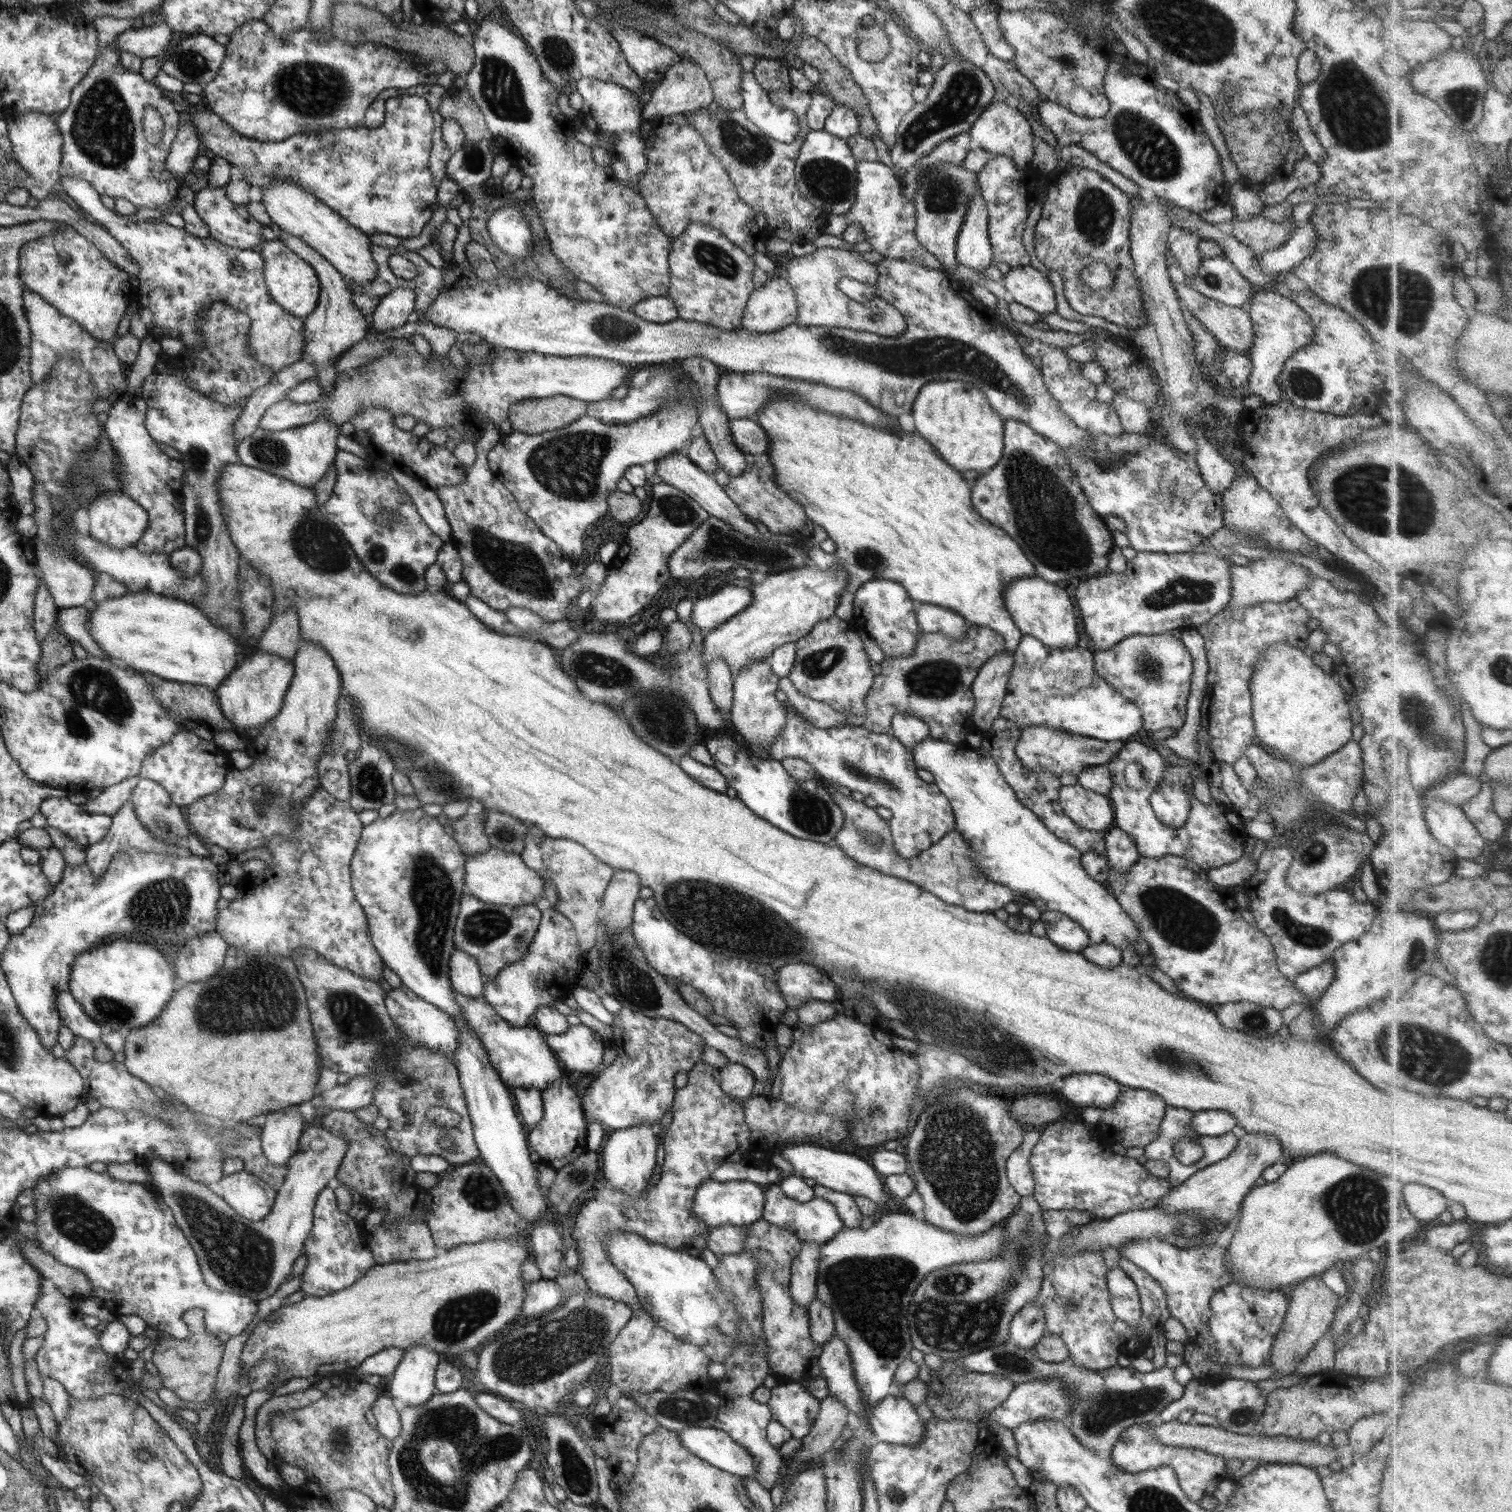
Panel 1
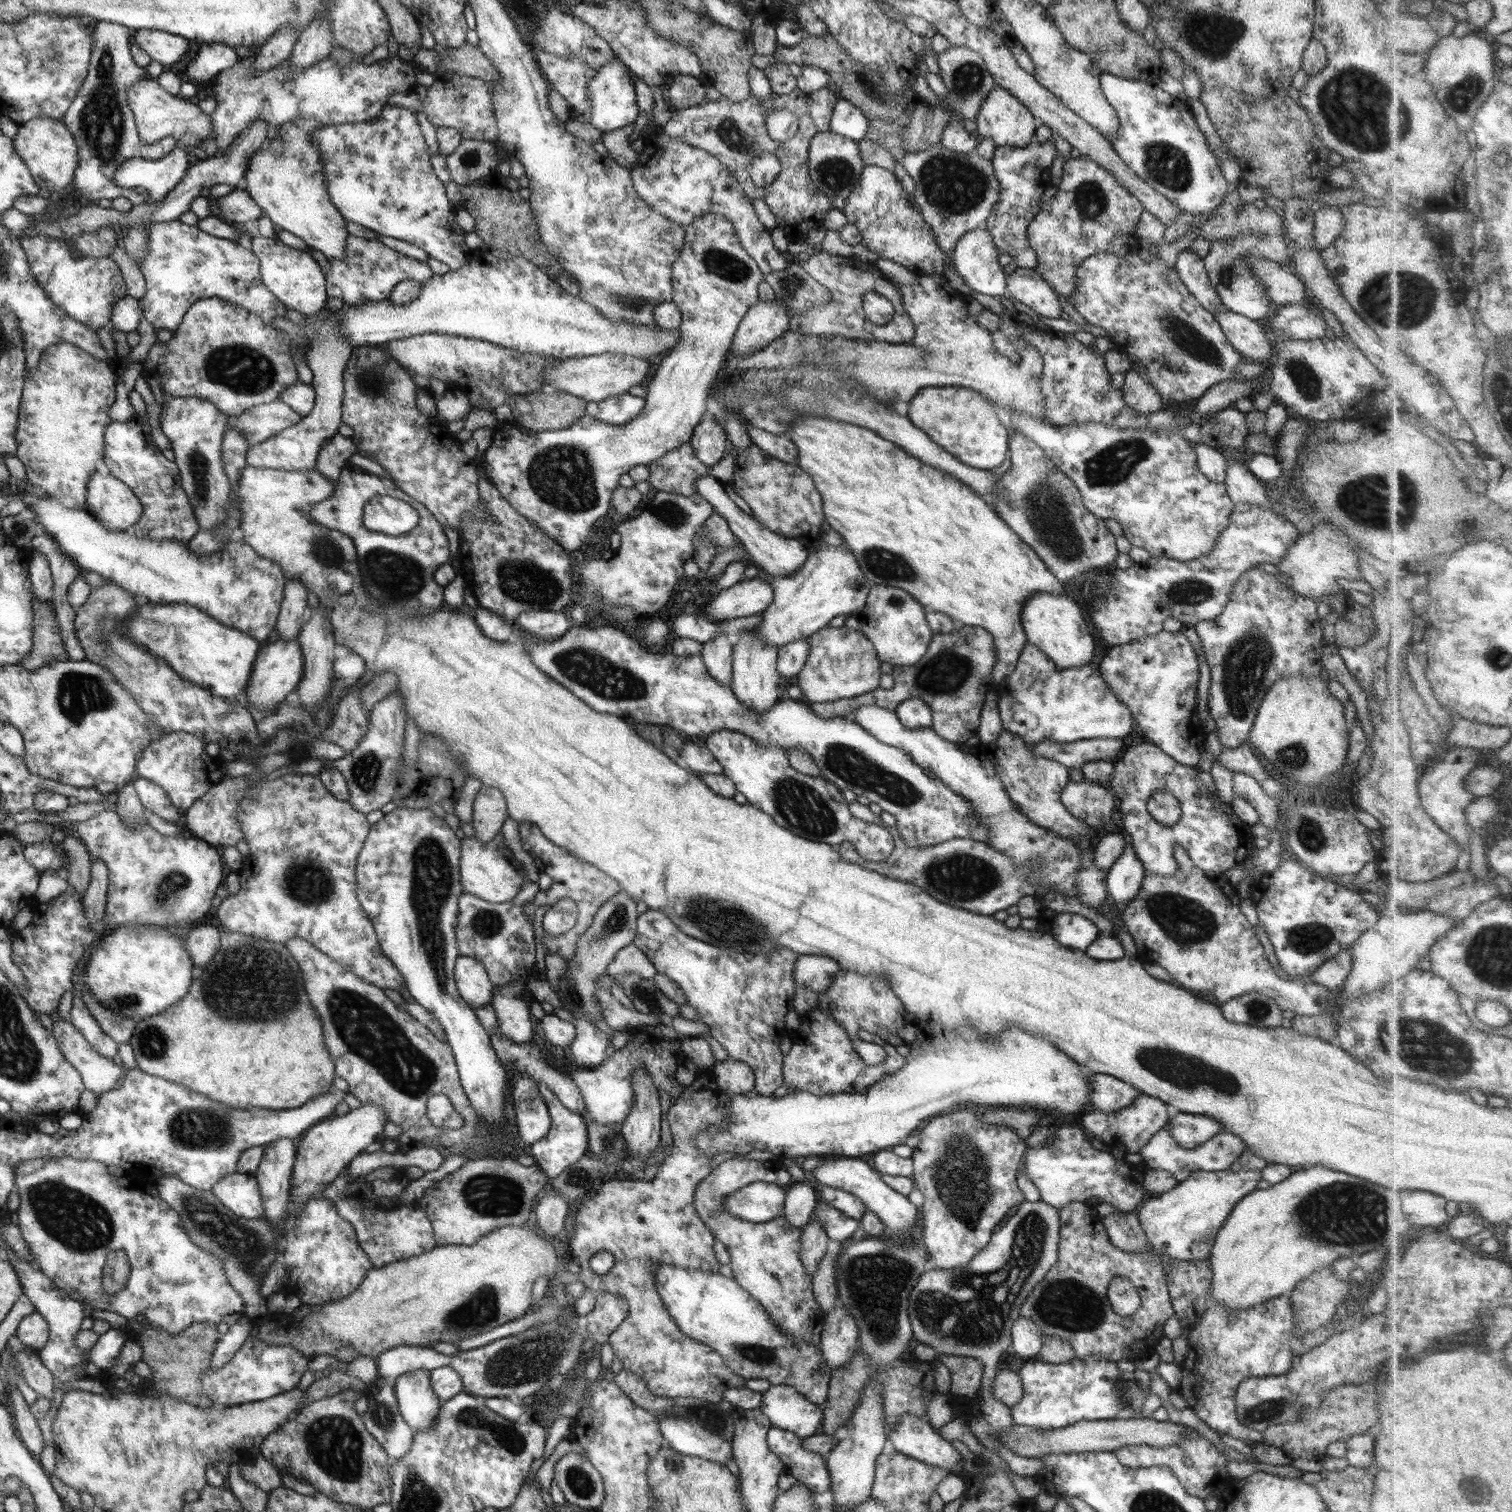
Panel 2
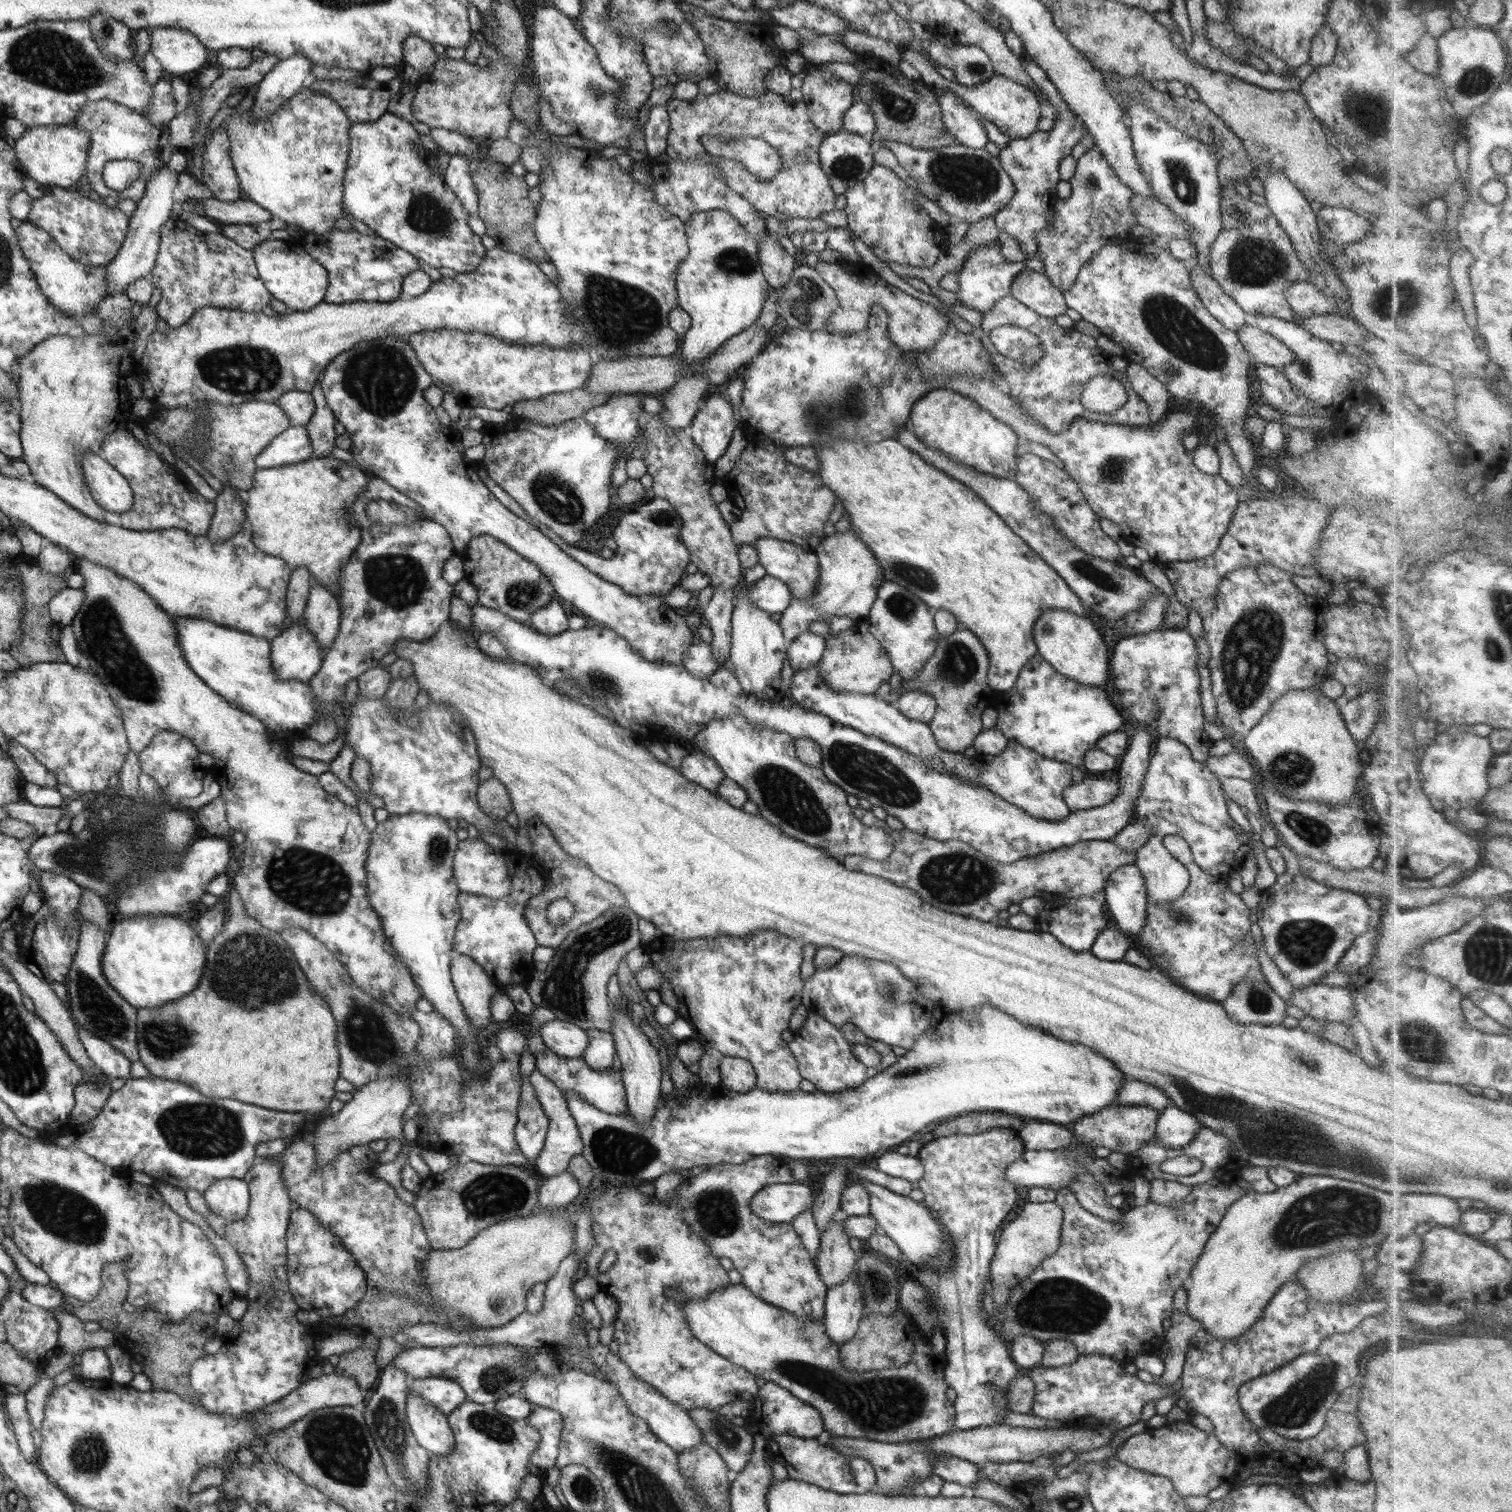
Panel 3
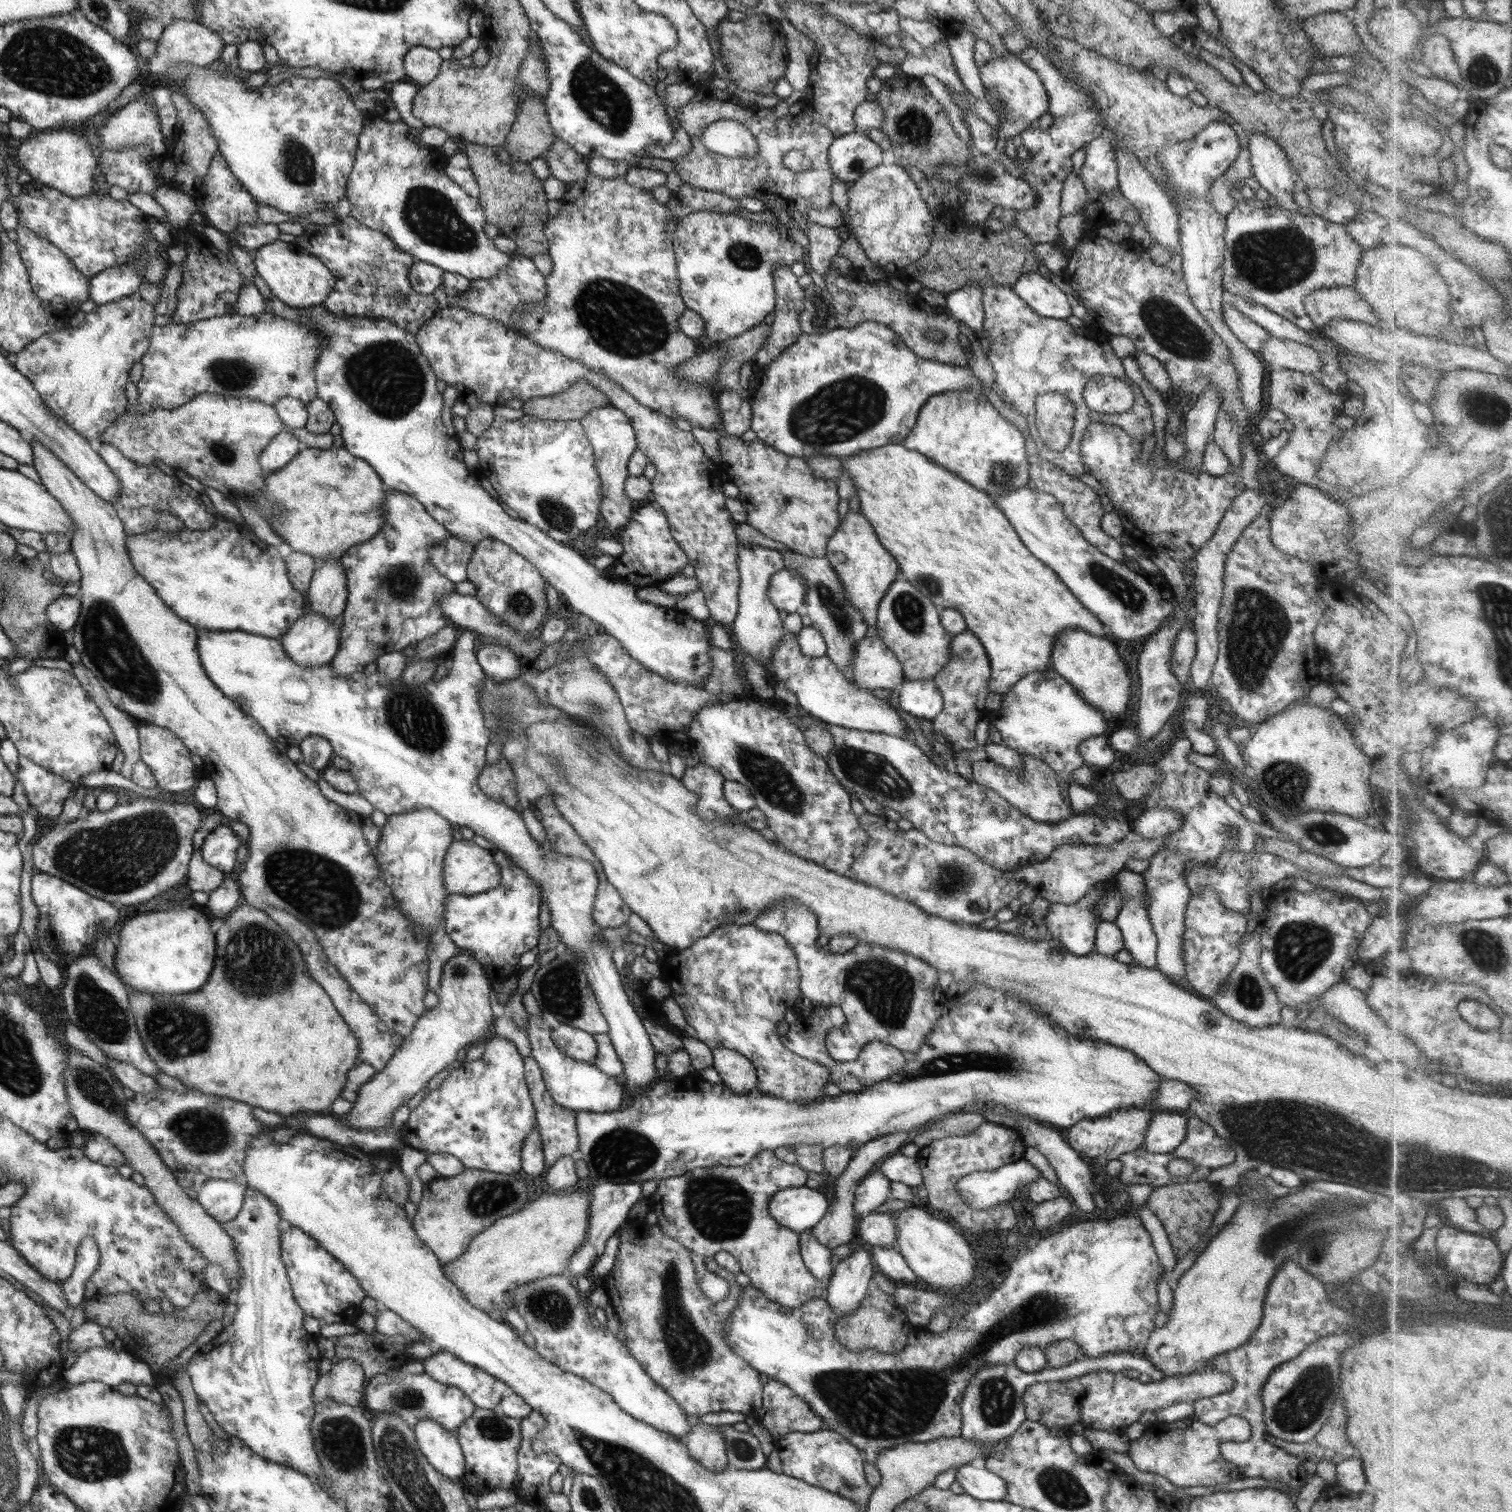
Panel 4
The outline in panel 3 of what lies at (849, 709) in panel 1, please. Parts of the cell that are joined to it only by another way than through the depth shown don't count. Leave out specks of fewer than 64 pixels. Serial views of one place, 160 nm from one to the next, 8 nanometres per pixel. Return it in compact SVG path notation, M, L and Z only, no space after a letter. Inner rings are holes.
M854 626L848 631L825 637L825 651L819 660L819 672L821 679L836 692L875 695L889 681L893 669L888 653L868 630Z

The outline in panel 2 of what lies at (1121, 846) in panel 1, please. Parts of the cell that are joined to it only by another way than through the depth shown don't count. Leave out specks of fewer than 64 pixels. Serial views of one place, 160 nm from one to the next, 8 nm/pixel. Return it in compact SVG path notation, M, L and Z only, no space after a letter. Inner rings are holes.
M1126 843L1117 861L1106 870L1109 899L1113 903L1130 904L1140 892L1146 870L1131 843Z

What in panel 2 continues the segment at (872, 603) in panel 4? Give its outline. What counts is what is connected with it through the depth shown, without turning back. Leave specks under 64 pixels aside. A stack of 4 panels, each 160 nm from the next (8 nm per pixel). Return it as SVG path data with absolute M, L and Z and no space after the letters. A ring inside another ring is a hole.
M823 542L797 571L785 577L773 577L769 583L774 593L773 603L761 612L757 634L764 644L775 647L809 637L837 616L859 615L871 585L846 544L834 547Z

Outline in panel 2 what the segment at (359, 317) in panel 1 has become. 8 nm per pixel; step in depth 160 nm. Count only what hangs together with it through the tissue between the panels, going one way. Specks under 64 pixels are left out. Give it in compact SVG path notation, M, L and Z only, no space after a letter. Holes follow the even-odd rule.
M287 309L286 314L288 319L294 324L304 327L303 334L309 336L309 340L313 342L309 344L306 361L313 372L312 385L316 390L316 404L311 414L304 416L298 422L298 425L280 432L278 435L273 436L273 438L267 439L265 443L258 444L258 446L252 446L246 454L246 461L248 466L254 468L272 468L274 470L284 470L286 472L313 471L322 445L339 432L340 423L344 422L344 413L342 412L344 395L343 379L345 368L351 358L354 345L347 339L346 335L343 335L342 332L339 331L337 320L334 315L326 317L314 330L312 330L312 324L307 323L307 316L300 314L297 310L290 309Z

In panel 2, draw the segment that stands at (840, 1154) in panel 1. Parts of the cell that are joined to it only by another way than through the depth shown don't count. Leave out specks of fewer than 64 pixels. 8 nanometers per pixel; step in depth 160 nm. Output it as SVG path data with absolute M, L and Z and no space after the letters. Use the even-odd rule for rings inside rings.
M822 1157L822 1162L818 1168L814 1168L811 1175L818 1180L820 1184L839 1188L844 1192L849 1192L861 1200L868 1210L874 1212L876 1216L885 1224L888 1235L896 1239L908 1238L918 1233L916 1206L910 1202L907 1196L896 1192L890 1188L880 1178L880 1173L874 1168L870 1168L864 1159L844 1157Z

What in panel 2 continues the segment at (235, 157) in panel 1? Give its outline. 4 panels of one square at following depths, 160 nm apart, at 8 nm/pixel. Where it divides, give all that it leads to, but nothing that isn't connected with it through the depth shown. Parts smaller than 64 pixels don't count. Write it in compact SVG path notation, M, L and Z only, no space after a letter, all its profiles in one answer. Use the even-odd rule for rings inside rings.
M141 79L129 88L129 104L136 117L136 125L141 140L145 144L154 144L166 137L174 137L178 144L198 147L203 140L212 140L214 134L213 117L204 113L197 101L172 96L158 85L156 79ZM386 104L380 116L372 122L320 127L312 132L312 136L314 143L324 151L325 166L322 169L325 169L325 180L329 181L330 199L347 222L358 223L382 236L411 242L422 248L428 257L441 260L452 270L463 268L481 255L480 251L465 243L465 232L456 224L454 208L446 198L444 184L432 172L419 118L410 109Z

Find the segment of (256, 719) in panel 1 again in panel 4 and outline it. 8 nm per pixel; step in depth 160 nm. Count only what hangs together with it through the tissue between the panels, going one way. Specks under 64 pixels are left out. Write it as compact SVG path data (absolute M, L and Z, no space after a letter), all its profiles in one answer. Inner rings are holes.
M309 610L282 635L281 643L298 666L329 664L340 650L341 624L341 616L331 620Z

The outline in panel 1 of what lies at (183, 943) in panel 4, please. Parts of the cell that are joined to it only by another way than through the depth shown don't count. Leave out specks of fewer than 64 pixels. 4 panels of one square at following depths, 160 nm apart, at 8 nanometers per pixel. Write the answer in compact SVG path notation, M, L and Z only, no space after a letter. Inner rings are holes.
M118 939L108 945L83 952L72 966L69 991L94 1022L110 1024L114 1031L128 1034L131 1029L152 1023L172 998L174 968L164 954L140 941Z

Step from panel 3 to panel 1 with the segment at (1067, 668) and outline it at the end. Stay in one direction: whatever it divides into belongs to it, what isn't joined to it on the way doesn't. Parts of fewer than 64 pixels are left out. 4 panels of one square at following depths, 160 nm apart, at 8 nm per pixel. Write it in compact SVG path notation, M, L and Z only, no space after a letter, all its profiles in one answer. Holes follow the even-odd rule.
M1038 575L1009 582L1003 590L1006 610L1011 614L1022 634L1033 636L1052 648L1067 649L1078 645L1078 622L1074 602L1065 589Z

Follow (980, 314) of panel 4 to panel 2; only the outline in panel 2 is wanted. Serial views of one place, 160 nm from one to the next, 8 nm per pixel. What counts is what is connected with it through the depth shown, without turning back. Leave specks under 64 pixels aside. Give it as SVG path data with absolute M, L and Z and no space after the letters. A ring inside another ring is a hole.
M987 227L967 232L953 248L953 263L972 290L1003 296L1008 294L1004 266L998 263L999 250Z

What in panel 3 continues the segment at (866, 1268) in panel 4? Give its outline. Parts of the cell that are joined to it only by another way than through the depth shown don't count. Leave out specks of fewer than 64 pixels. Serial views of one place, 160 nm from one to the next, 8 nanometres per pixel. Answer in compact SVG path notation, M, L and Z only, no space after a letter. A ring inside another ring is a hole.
M855 1278L828 1288L823 1316L825 1333L839 1347L855 1337L865 1316L864 1297Z

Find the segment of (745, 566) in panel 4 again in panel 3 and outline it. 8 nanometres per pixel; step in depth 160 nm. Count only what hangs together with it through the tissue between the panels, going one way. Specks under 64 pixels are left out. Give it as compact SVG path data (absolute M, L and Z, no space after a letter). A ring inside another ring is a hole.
M758 562L752 568L743 569L741 596L736 597L735 607L731 616L731 649L728 667L735 674L741 684L741 691L756 696L762 700L774 698L775 694L785 694L780 691L782 666L790 642L784 638L780 625L771 619L771 614L760 610L747 598L747 590L763 576L765 568Z

